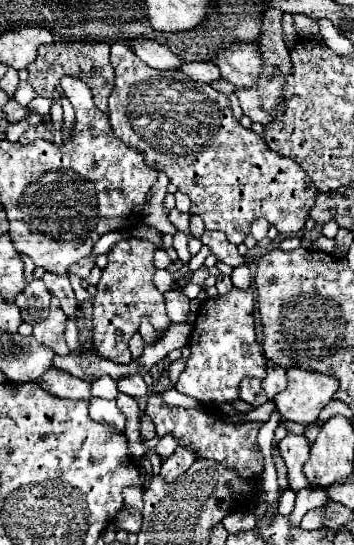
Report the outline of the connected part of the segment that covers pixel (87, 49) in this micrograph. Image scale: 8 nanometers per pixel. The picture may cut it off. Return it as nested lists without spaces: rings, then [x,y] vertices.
[[[55,40],[49,46],[39,48],[35,62],[31,64],[31,68],[27,68],[29,72],[29,84],[35,88],[37,96],[45,96],[45,98],[53,98],[57,84],[63,76],[75,76],[81,78],[89,84],[91,92],[93,92],[93,100],[95,106],[101,112],[107,112],[107,98],[113,90],[113,66],[109,62],[109,44],[107,42],[79,42],[79,40]]]

